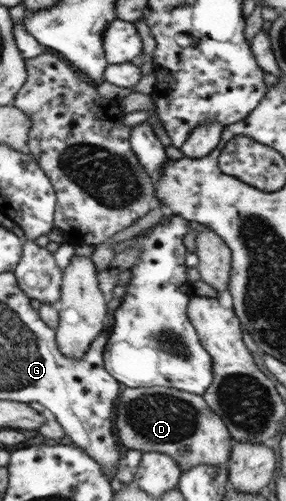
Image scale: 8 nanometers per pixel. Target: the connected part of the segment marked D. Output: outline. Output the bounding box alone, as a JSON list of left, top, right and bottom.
[115,386,234,471]

